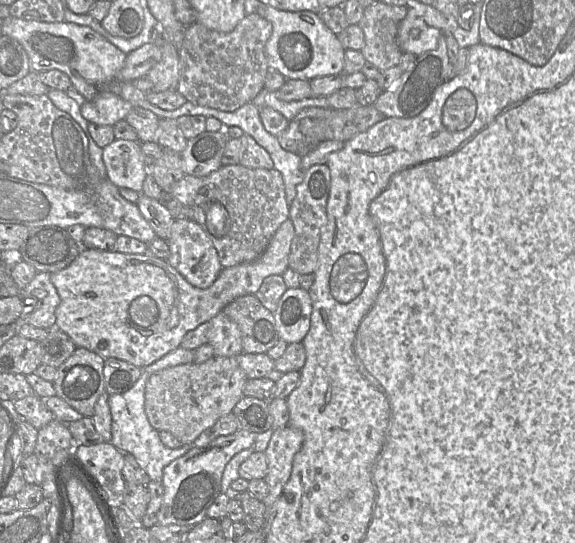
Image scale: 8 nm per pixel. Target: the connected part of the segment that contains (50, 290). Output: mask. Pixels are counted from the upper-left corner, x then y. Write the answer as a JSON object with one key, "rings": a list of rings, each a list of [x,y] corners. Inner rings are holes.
{"rings":[[[37,272],[33,280],[21,289],[21,297],[30,300],[30,306],[34,306],[25,319],[28,323],[38,328],[56,328],[55,311],[60,304],[57,289],[51,282],[50,273]]]}

